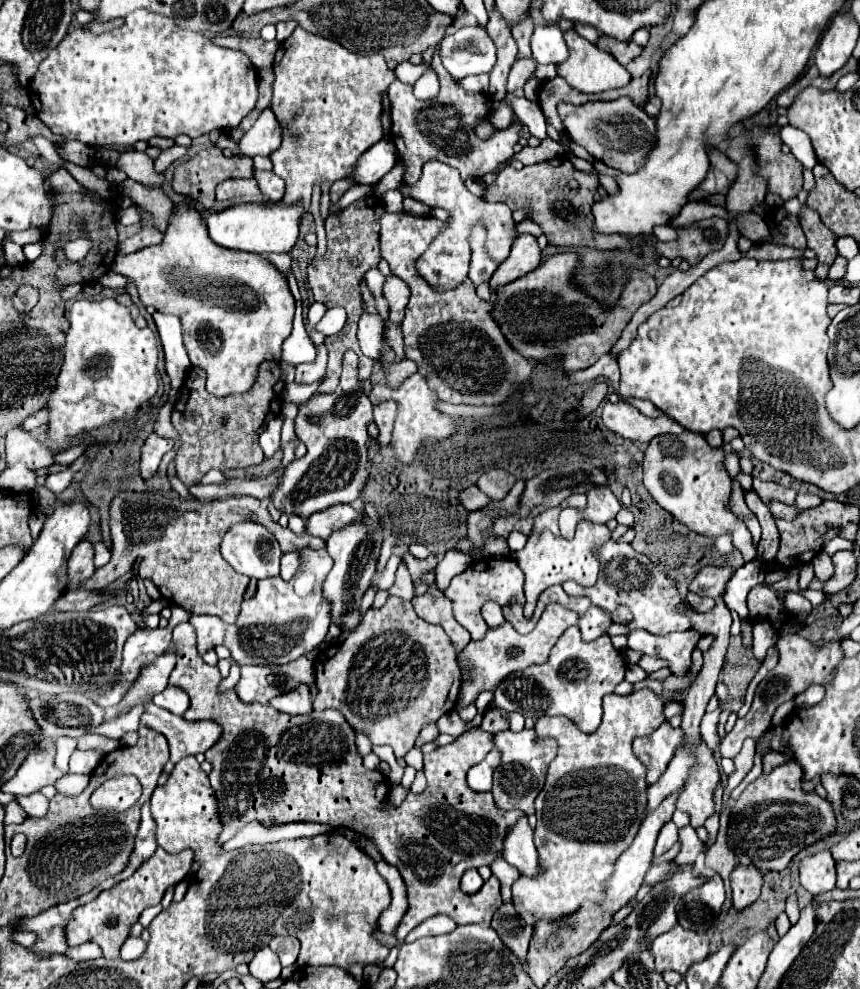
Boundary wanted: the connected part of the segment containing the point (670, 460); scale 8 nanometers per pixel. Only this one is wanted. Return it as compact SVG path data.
M686 430L680 436L656 436L644 452L644 486L666 512L670 512L692 532L704 534L708 538L730 534L732 544L742 552L744 560L750 562L756 558L752 536L744 518L738 518L730 508L728 500L732 494L732 478L728 476L722 462L724 450L712 448L702 434Z

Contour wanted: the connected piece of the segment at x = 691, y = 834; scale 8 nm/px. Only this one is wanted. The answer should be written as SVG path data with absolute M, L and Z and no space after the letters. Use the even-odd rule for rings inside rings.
M684 826L680 828L680 842L682 842L682 850L680 854L674 858L676 864L692 864L696 860L696 856L700 852L704 852L702 848L702 840L696 836L696 830L692 826Z

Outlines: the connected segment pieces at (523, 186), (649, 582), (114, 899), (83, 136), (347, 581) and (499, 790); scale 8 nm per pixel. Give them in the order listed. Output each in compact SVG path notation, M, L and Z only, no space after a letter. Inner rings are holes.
M558 156L534 166L524 166L516 172L512 166L506 166L494 184L486 190L488 202L506 202L512 210L530 208L530 218L536 220L548 242L554 246L596 246L602 250L626 248L628 236L622 234L600 234L594 230L594 194L598 190L598 180L584 172L578 172L566 156Z
M608 540L600 548L592 550L594 556L600 560L600 574L594 586L580 586L576 582L566 582L562 588L568 596L588 596L592 604L608 608L610 612L616 604L626 604L634 614L634 620L625 625L613 623L608 628L608 635L626 635L633 629L642 629L650 634L670 634L676 630L688 630L690 620L676 612L676 604L682 602L678 596L672 578L660 572L644 554L634 552L630 544Z
M156 848L156 852L128 878L124 880L118 888L110 888L100 892L98 898L92 902L80 906L76 910L76 934L78 934L78 944L82 942L96 942L104 958L118 958L118 946L126 940L128 936L128 926L138 920L140 912L148 906L154 906L162 900L164 892L184 880L184 876L190 872L194 860L192 850L182 850L178 854L168 854L162 848Z
M136 10L132 14L126 16L124 26L104 32L104 34L92 34L90 30L82 30L76 28L72 32L68 32L68 36L62 40L60 46L56 46L56 50L52 50L38 66L38 72L34 74L32 82L28 84L28 92L30 92L30 100L32 106L36 110L36 116L54 132L54 134L62 134L68 140L80 140L88 146L114 146L114 148L132 148L138 140L150 140L152 136L166 136L166 138L176 138L178 134L186 134L190 138L198 138L202 134L210 134L212 130L230 130L240 126L242 118L246 114L250 114L256 106L258 100L258 72L254 68L254 64L250 62L250 58L244 52L236 52L230 48L222 48L212 44L210 38L202 36L200 32L194 30L186 30L174 24L172 18L166 18L162 14L150 12L150 10Z
M366 504L362 518L364 524L352 524L352 528L344 528L344 532L336 532L332 540L326 540L326 550L334 560L334 568L322 582L322 596L330 604L332 624L338 624L342 630L352 630L360 622L360 604L374 578L376 560L382 546L382 530L372 504Z
M526 728L522 732L512 732L512 730L496 732L496 734L492 734L492 740L494 740L494 746L502 754L502 762L494 774L492 796L504 810L518 808L526 814L534 814L534 800L536 800L540 788L544 786L548 764L556 756L556 742L552 738L536 740L534 730L526 730Z

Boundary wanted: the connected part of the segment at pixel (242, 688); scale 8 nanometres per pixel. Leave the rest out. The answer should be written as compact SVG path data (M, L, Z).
M306 656L280 666L242 666L236 692L246 704L270 704L272 698L296 690L302 684L314 684L314 666Z

